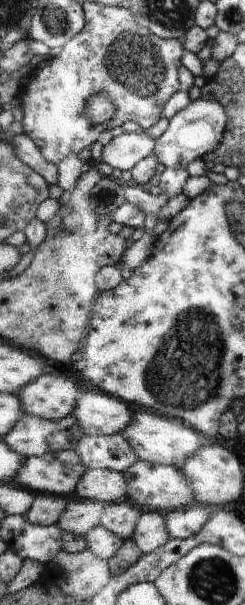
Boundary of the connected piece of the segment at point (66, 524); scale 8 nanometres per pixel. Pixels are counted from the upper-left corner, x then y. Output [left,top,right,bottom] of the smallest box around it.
[58,497,105,537]

